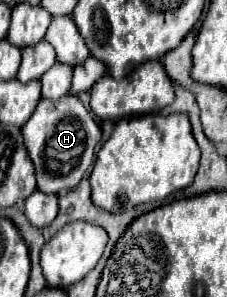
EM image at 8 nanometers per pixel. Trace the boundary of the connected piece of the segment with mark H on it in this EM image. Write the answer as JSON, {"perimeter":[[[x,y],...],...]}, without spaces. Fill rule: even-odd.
{"perimeter":[[[66,94],[60,100],[40,100],[30,120],[22,126],[22,136],[28,156],[36,168],[38,190],[58,194],[62,190],[76,188],[88,166],[94,162],[94,150],[100,142],[100,126],[78,96]]]}

